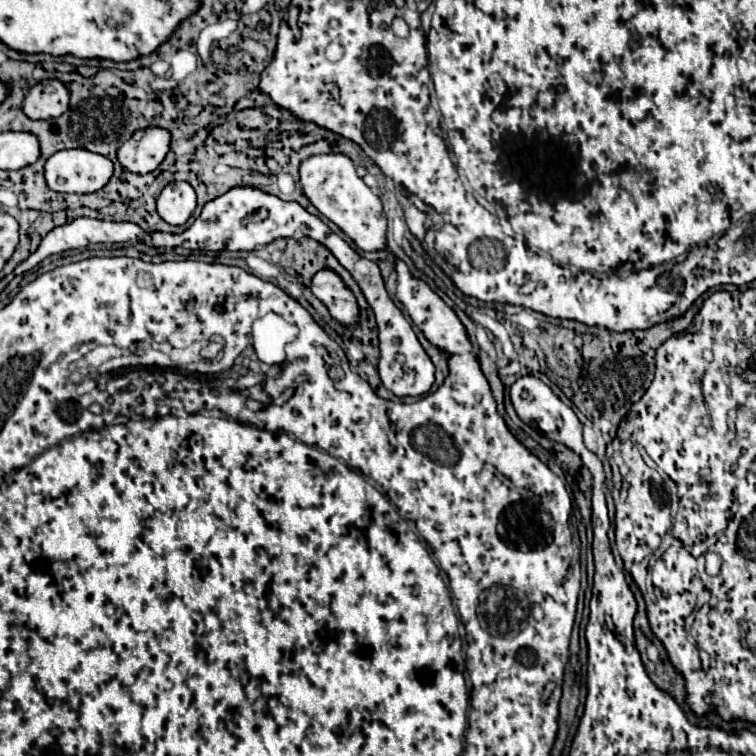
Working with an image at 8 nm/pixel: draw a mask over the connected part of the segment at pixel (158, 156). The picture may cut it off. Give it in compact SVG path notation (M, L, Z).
M147 127L139 129L125 141L119 149L121 165L137 175L151 173L159 167L159 163L169 153L171 133L163 127Z

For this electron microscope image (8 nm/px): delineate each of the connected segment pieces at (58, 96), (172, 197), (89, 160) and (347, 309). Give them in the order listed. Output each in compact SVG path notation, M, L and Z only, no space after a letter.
M59 79L37 83L25 97L23 111L31 119L59 117L69 107L69 89Z
M175 181L163 187L157 197L159 215L171 225L183 225L195 211L197 195L195 189L185 181Z
M65 149L45 165L47 185L57 193L95 193L113 177L113 163L87 149Z
M331 269L317 271L311 279L311 291L329 309L335 321L339 321L345 327L357 325L359 321L357 299L335 271Z

